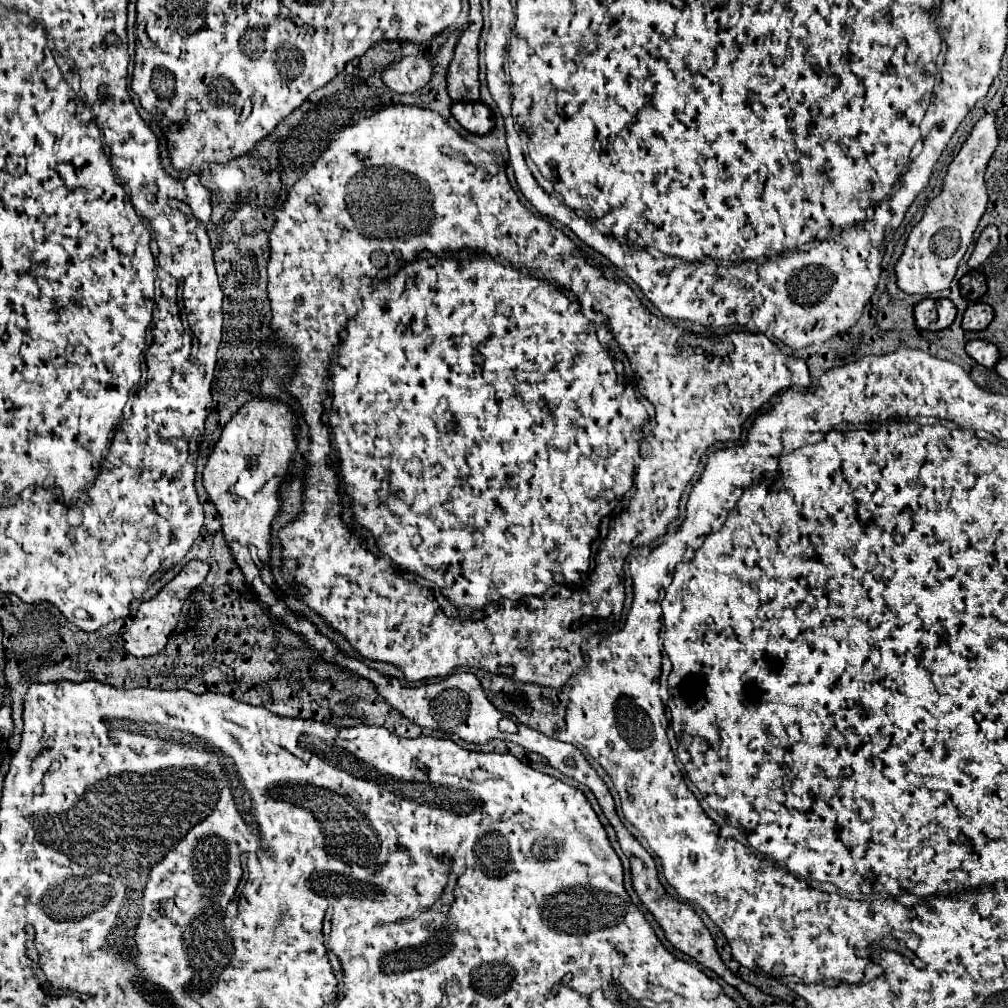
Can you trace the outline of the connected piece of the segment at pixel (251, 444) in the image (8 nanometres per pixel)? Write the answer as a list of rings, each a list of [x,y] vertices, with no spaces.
[[[273,397],[249,399],[225,425],[221,439],[217,441],[209,461],[203,469],[203,487],[217,507],[221,517],[221,529],[227,547],[245,579],[263,577],[271,587],[274,583],[270,569],[257,567],[251,561],[249,545],[257,547],[261,563],[269,557],[269,535],[271,521],[279,511],[279,485],[291,465],[295,453],[295,433],[297,423],[291,409]]]

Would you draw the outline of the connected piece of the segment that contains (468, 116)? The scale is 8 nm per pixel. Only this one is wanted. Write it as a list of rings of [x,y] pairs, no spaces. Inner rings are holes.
[[[459,101],[459,103],[453,103],[451,111],[453,111],[453,117],[471,133],[485,135],[495,127],[493,111],[483,101],[475,101],[475,103]]]

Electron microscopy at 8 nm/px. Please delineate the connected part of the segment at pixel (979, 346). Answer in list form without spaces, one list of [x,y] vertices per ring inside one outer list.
[[[973,339],[965,345],[965,351],[971,359],[975,359],[979,365],[991,369],[995,367],[995,363],[999,361],[999,351],[993,343],[989,341],[981,341],[981,339]]]

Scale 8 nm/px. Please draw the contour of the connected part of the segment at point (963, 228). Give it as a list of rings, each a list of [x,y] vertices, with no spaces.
[[[983,115],[975,123],[971,135],[963,143],[953,163],[949,165],[947,175],[943,179],[941,193],[933,201],[929,201],[921,221],[913,227],[913,231],[907,237],[903,255],[895,263],[897,287],[901,291],[909,295],[915,295],[915,293],[931,295],[947,289],[949,283],[953,281],[957,265],[963,259],[971,243],[971,237],[979,225],[979,219],[987,209],[987,189],[985,189],[983,175],[997,147],[997,141],[999,137],[995,129],[995,115]]]

